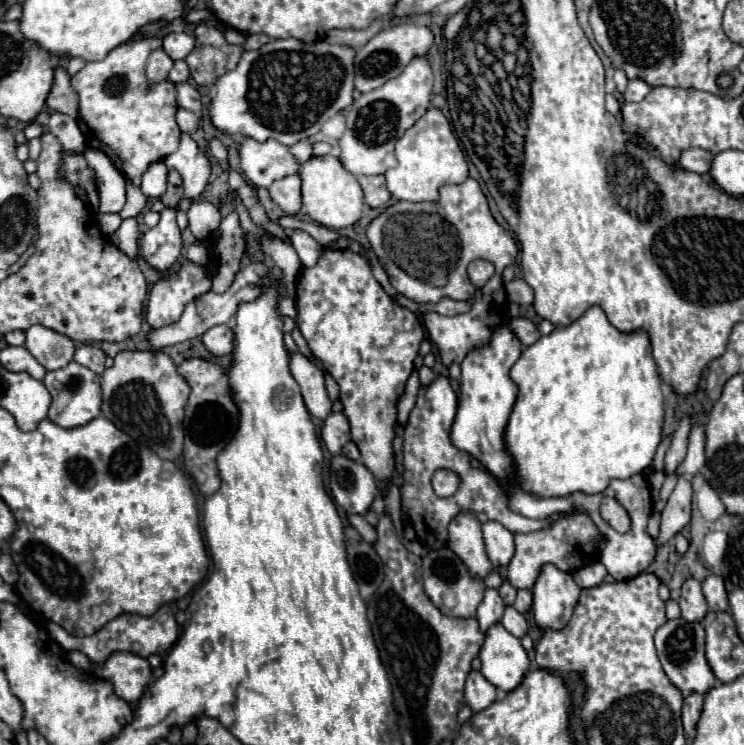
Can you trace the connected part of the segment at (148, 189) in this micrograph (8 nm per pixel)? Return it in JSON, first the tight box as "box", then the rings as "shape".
{"box":[140,161,168,199],"shape":[[[158,161],[158,163],[152,163],[148,167],[148,171],[144,173],[140,189],[142,189],[142,193],[146,197],[158,199],[160,195],[164,195],[166,183],[168,183],[168,169],[166,169],[166,165],[162,161]]]}

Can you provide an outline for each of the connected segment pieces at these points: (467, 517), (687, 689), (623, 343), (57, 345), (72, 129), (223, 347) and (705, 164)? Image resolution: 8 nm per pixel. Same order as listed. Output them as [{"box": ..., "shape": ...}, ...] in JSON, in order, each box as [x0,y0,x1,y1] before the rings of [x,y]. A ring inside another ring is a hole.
[{"box":[448,511,492,579],"shape":[[[460,511],[448,525],[448,547],[466,563],[470,573],[482,579],[492,571],[486,555],[482,525],[470,511]]]},{"box":[654,617,716,693],"shape":[[[682,617],[668,619],[654,633],[654,645],[658,651],[658,659],[662,663],[662,669],[682,693],[692,693],[692,691],[706,693],[710,687],[716,685],[716,677],[708,667],[708,661],[704,655],[704,639],[706,639],[706,633],[702,623],[682,621]]]},{"box":[506,305,664,497],"shape":[[[594,305],[590,307],[582,317],[572,321],[568,327],[558,327],[550,335],[540,337],[534,345],[526,347],[516,361],[516,365],[510,371],[512,381],[518,385],[518,399],[514,405],[514,411],[510,415],[510,423],[506,429],[506,447],[514,457],[516,463],[516,475],[512,481],[518,481],[526,491],[536,493],[540,497],[564,497],[574,491],[584,493],[600,493],[604,491],[612,479],[626,479],[634,473],[642,473],[646,467],[652,465],[656,447],[662,437],[662,425],[664,425],[664,397],[660,389],[660,375],[656,369],[656,361],[652,357],[652,345],[646,331],[634,331],[634,333],[622,333],[618,331],[606,317],[606,313]]]},{"box":[26,325,74,371],"shape":[[[32,325],[26,331],[26,349],[38,359],[46,371],[62,369],[72,361],[74,341],[42,325]]]},{"box":[48,111,86,153],"shape":[[[52,111],[50,121],[48,121],[48,131],[60,139],[66,153],[84,153],[86,151],[84,135],[82,135],[76,119],[72,119],[64,113]]]},{"box":[202,325,234,357],"shape":[[[216,325],[202,335],[202,343],[212,355],[222,357],[228,355],[234,347],[234,333],[228,325]]]},{"box":[680,149,714,175],"shape":[[[686,149],[680,157],[680,163],[686,171],[694,171],[698,175],[704,175],[710,171],[710,161],[714,159],[714,155],[710,151],[704,149]]]}]

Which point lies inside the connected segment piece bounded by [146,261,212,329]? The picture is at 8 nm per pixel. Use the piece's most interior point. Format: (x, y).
(168, 297)

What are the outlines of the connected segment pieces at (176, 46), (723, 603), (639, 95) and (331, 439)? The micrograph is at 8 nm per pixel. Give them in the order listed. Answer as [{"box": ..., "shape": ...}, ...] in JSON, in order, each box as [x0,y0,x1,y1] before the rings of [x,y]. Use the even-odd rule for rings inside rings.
[{"box":[162,33,196,61],"shape":[[[168,33],[164,39],[162,49],[176,61],[176,59],[184,59],[196,45],[194,37],[188,33]]]},{"box":[702,575,728,611],"shape":[[[708,575],[702,581],[702,591],[708,601],[710,611],[726,611],[728,609],[728,597],[726,597],[724,581],[720,575]]]},{"box":[622,79,650,101],"shape":[[[632,79],[632,81],[628,81],[628,87],[626,87],[626,91],[622,93],[622,99],[624,101],[642,101],[648,93],[650,93],[650,85],[646,83],[646,81],[642,81],[642,79]]]},{"box":[322,413,350,455],"shape":[[[332,413],[322,427],[322,439],[324,445],[332,455],[340,453],[340,449],[350,441],[350,425],[346,421],[344,413]]]}]

